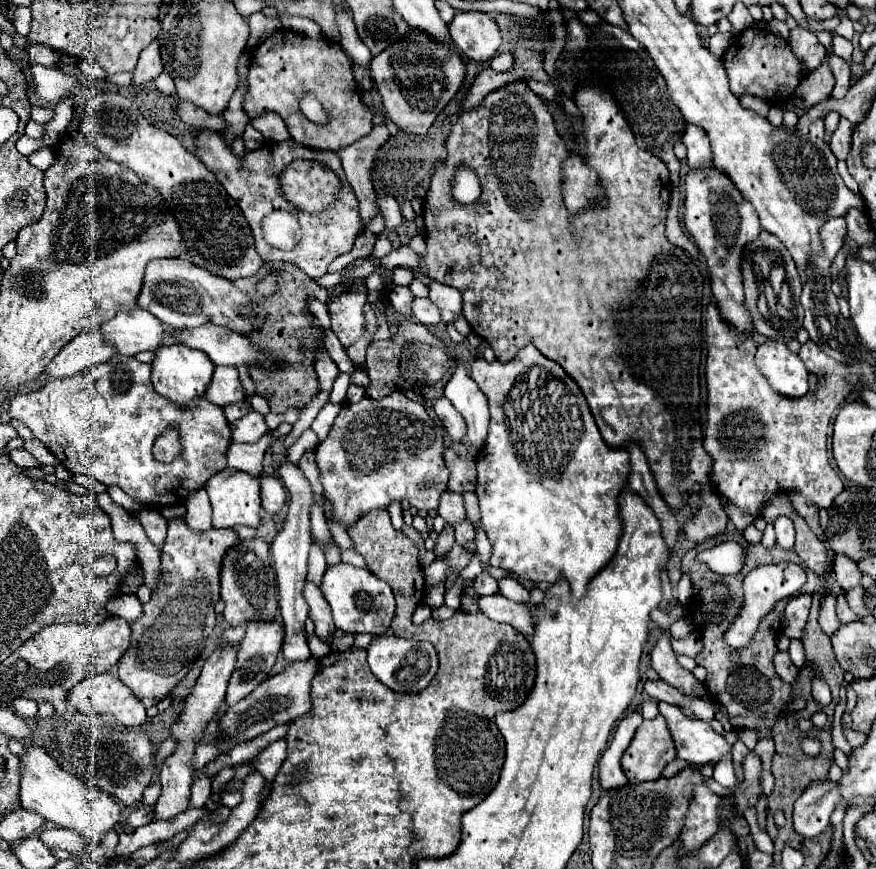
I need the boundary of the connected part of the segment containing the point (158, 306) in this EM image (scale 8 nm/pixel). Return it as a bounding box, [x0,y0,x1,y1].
[137,259,267,335]

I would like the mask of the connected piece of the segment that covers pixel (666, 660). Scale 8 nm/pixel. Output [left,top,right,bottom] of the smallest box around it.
[651,633,709,697]

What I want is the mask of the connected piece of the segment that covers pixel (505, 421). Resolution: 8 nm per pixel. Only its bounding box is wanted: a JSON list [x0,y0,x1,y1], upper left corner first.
[471,345,629,599]

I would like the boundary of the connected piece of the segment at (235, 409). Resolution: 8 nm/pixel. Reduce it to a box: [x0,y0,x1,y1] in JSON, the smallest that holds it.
[223,401,251,423]

